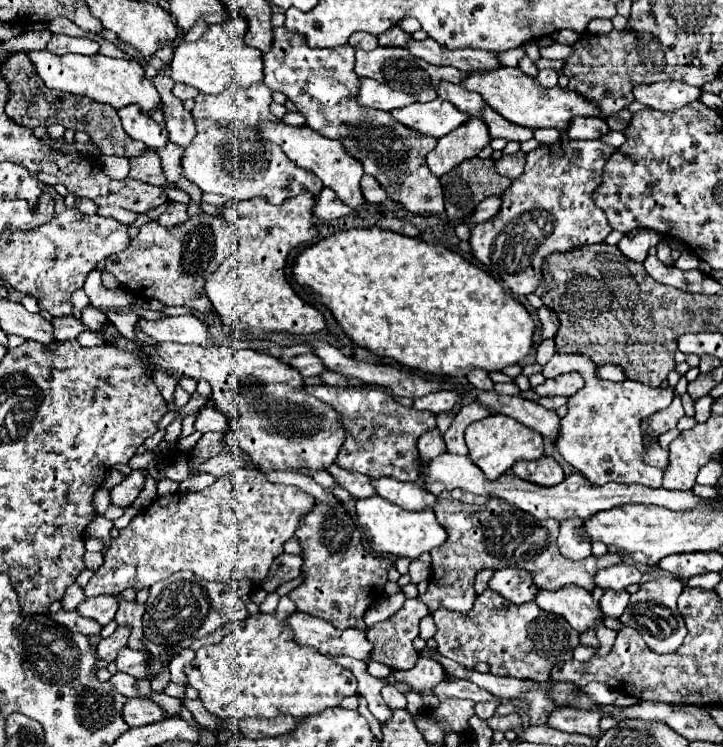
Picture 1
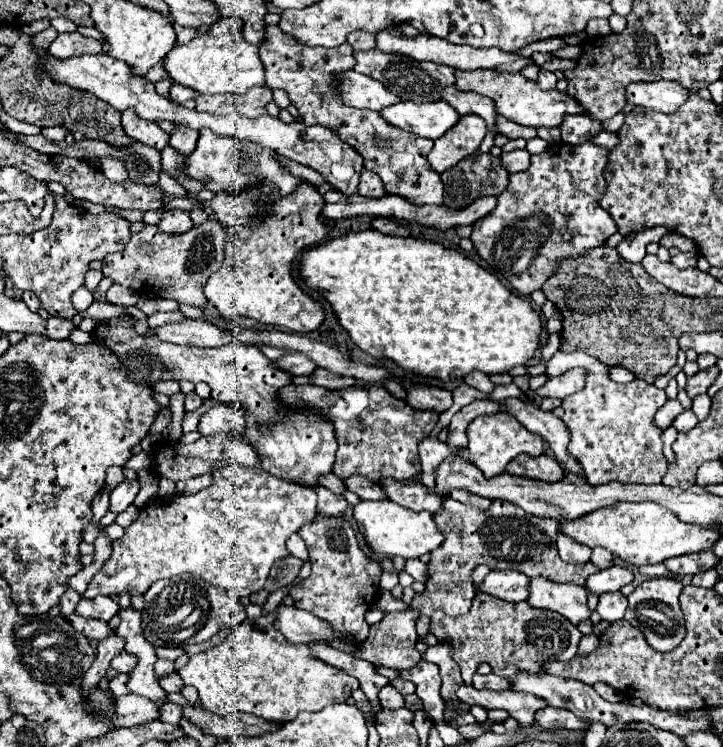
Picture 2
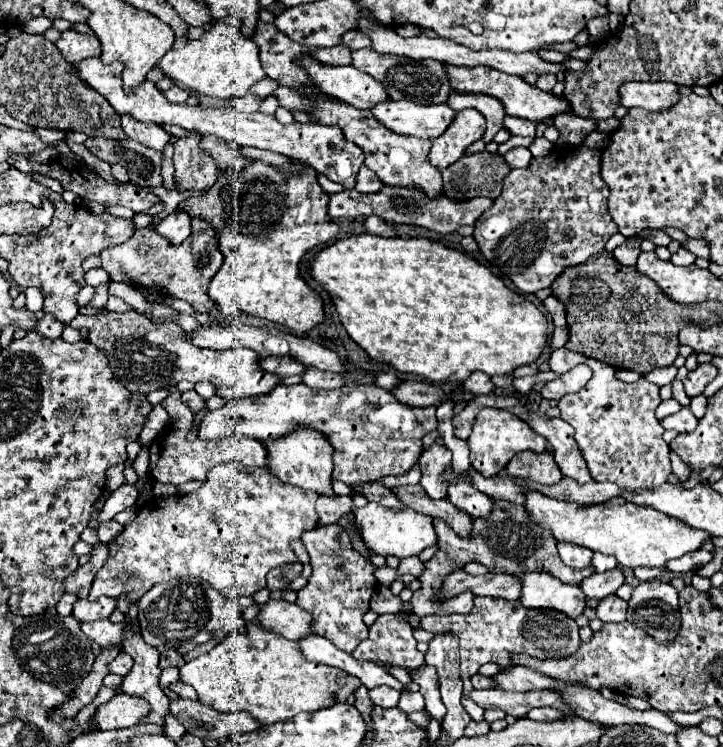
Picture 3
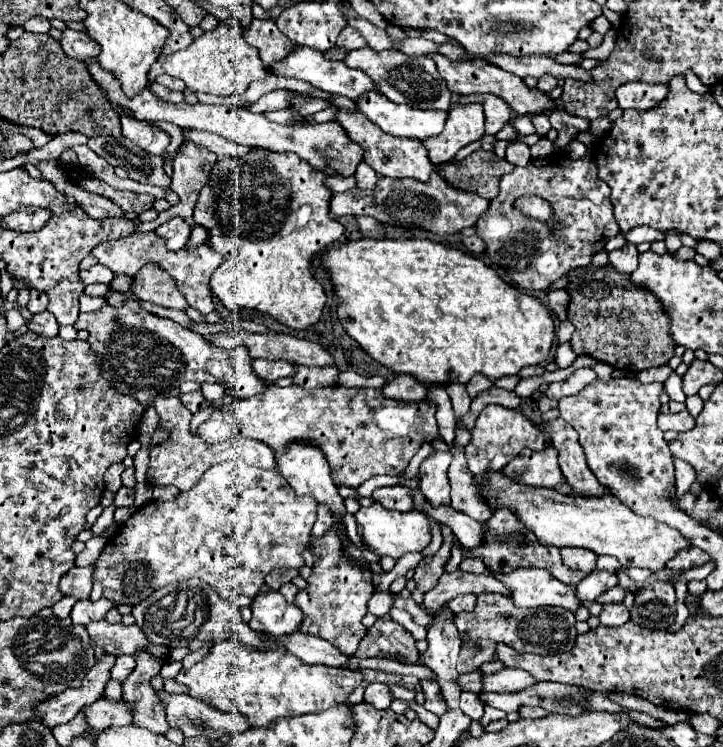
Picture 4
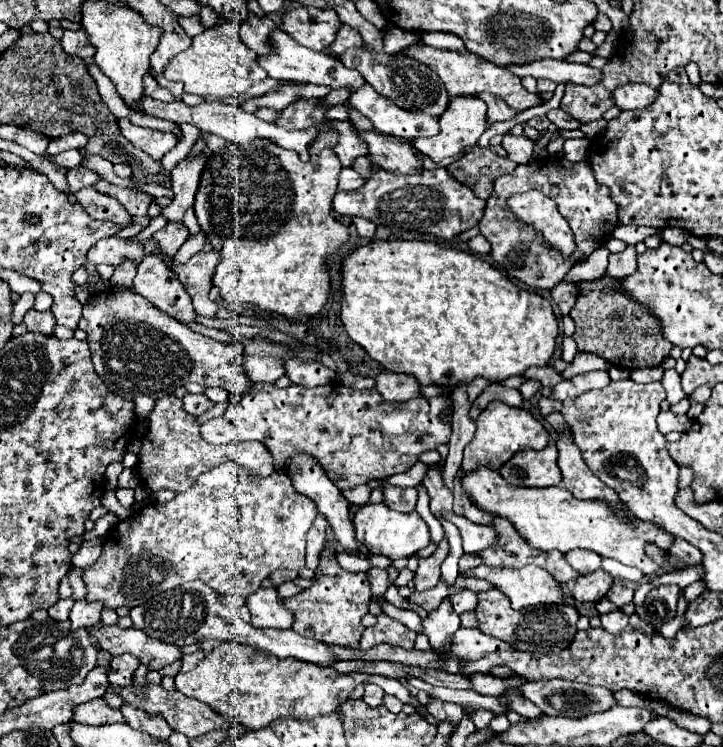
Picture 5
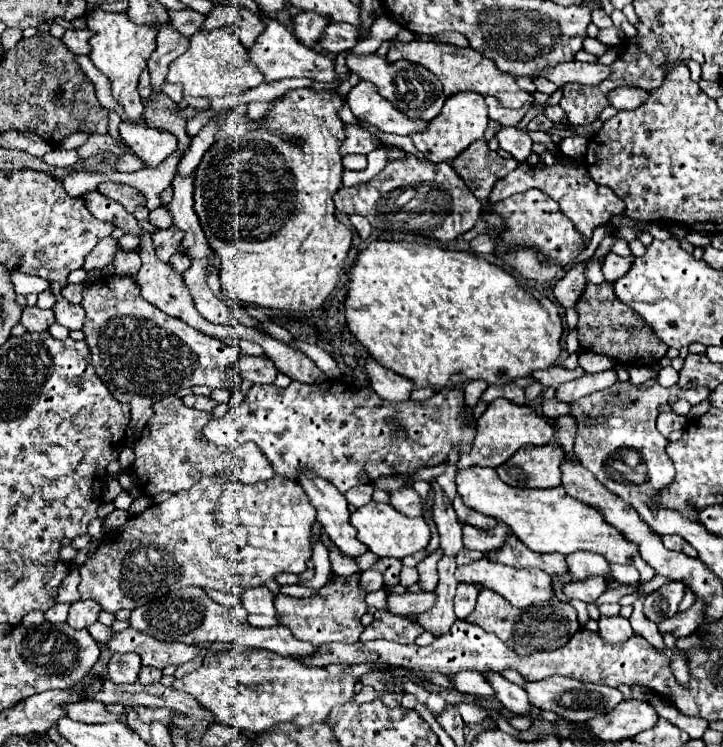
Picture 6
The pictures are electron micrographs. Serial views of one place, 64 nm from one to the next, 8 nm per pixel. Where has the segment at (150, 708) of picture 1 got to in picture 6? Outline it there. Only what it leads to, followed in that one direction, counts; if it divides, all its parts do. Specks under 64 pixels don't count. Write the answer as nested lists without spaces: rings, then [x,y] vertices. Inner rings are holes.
[[[80,700],[80,702],[70,702],[64,704],[66,716],[76,720],[76,722],[86,722],[86,724],[102,724],[102,722],[112,722],[112,720],[122,720],[116,714],[108,714],[104,704],[96,700]]]

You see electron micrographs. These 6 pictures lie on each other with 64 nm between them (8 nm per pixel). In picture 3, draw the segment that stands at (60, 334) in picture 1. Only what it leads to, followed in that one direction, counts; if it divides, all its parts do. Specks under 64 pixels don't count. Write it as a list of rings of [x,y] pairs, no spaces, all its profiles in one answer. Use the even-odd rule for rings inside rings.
[[[44,314],[44,318],[40,318],[38,322],[36,322],[36,332],[38,334],[42,334],[44,338],[58,338],[60,334],[62,334],[62,328],[64,328],[64,324],[62,322],[58,322],[54,316],[50,316],[50,314]]]

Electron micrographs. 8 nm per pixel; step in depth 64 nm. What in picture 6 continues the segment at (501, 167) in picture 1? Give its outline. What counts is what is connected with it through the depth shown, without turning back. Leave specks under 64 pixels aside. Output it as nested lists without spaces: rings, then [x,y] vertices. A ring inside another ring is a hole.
[[[502,126],[496,136],[502,150],[510,152],[518,162],[524,162],[526,156],[532,152],[532,140],[526,130],[518,130],[516,126]]]

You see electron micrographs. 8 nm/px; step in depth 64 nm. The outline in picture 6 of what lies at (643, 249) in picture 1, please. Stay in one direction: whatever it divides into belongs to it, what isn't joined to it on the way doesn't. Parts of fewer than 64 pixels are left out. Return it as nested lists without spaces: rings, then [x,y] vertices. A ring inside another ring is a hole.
[[[610,252],[606,256],[606,260],[602,262],[602,274],[604,274],[606,282],[618,280],[622,274],[626,274],[630,270],[630,264],[632,264],[632,256],[630,258],[622,258],[622,256]]]

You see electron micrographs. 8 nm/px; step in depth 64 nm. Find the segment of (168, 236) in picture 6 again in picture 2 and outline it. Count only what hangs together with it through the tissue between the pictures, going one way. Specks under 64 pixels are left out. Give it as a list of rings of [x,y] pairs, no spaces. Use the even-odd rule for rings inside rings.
[[[168,210],[162,216],[158,228],[162,232],[170,232],[170,234],[184,234],[184,232],[188,232],[188,228],[192,228],[192,220],[184,210]]]

